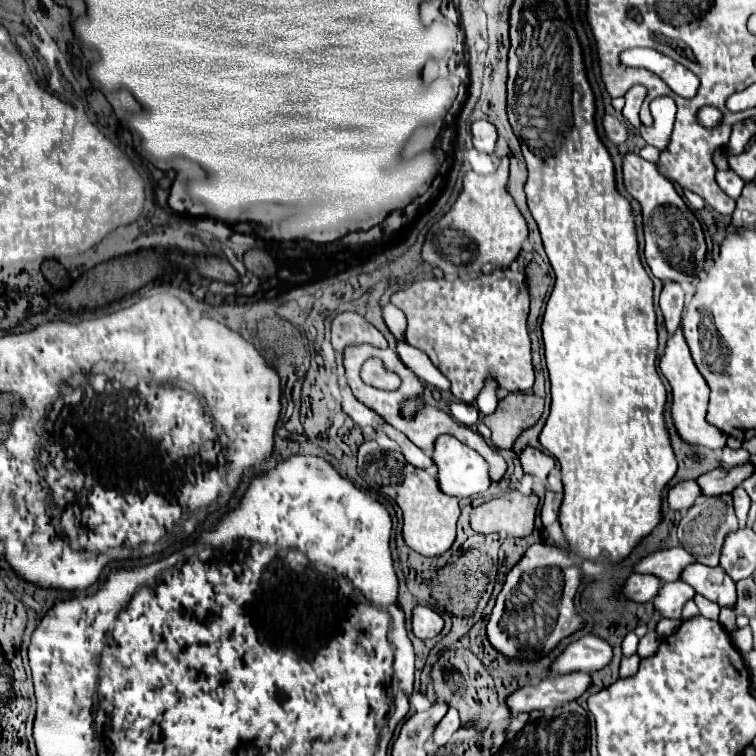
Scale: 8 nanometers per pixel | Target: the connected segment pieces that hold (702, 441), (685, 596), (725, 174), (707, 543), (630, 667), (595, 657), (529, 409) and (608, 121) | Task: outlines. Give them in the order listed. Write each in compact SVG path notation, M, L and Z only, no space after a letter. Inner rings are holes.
M678 328L666 342L664 354L660 356L660 372L666 376L666 380L672 386L672 420L674 426L678 430L678 434L696 446L708 446L712 450L716 448L724 448L726 446L726 436L722 432L718 432L716 428L710 428L710 424L706 424L706 406L708 406L708 394L710 388L706 384L706 380L702 380L702 374L698 372L692 356L690 356L690 348L684 340L682 328Z
M682 580L678 582L668 582L662 586L662 592L654 598L654 606L660 612L662 618L670 618L670 620L678 620L680 618L680 610L682 606L694 598L694 588Z
M718 170L718 174L715 174L715 179L718 180L718 186L730 198L736 200L741 195L744 182L732 170Z
M718 494L718 496L700 496L692 508L686 510L678 524L678 540L680 544L702 564L706 566L718 566L722 540L726 538L726 532L738 528L738 520L734 514L732 494Z
M634 654L630 658L622 658L622 664L620 664L620 678L630 678L638 672L638 664L640 664L640 658Z
M588 634L574 640L552 664L552 674L568 674L568 672L598 672L608 666L612 660L612 646L596 636Z
M512 392L500 400L498 410L484 416L484 424L492 430L492 446L512 450L522 430L534 426L544 410L544 398L530 392Z
M610 114L604 116L604 130L606 130L606 136L608 136L614 144L622 144L622 142L626 142L626 138L628 138L628 128L626 128L626 124L620 122L618 118L610 116Z

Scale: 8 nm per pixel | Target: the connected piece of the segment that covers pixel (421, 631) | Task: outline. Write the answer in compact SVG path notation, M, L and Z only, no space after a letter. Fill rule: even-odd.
M416 606L414 608L412 632L416 634L416 638L420 638L420 640L434 638L442 632L442 628L444 628L444 620L432 608L426 608L426 606Z

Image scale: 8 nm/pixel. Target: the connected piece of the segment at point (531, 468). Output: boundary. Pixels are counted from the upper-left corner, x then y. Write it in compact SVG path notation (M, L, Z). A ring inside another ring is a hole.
M526 448L520 454L520 462L522 462L522 468L526 474L532 474L540 480L546 480L550 470L554 468L554 458L536 450L536 448Z

